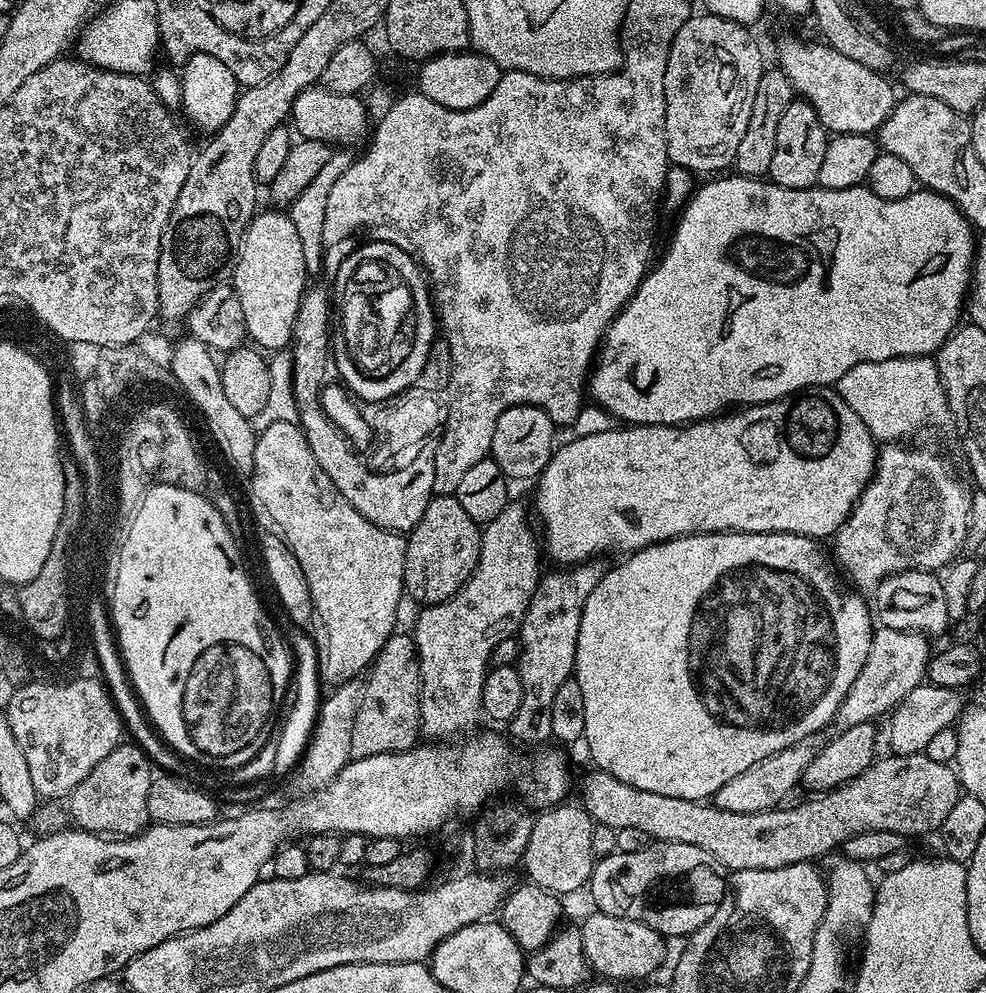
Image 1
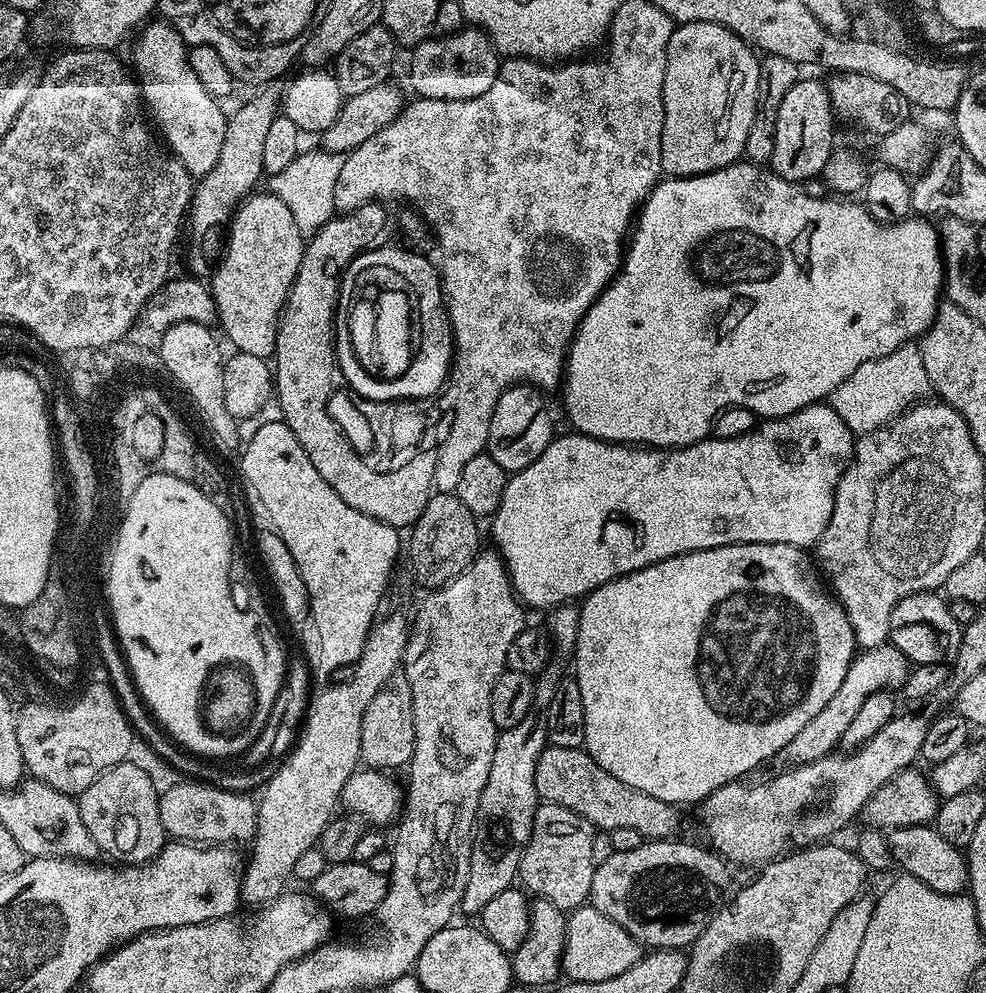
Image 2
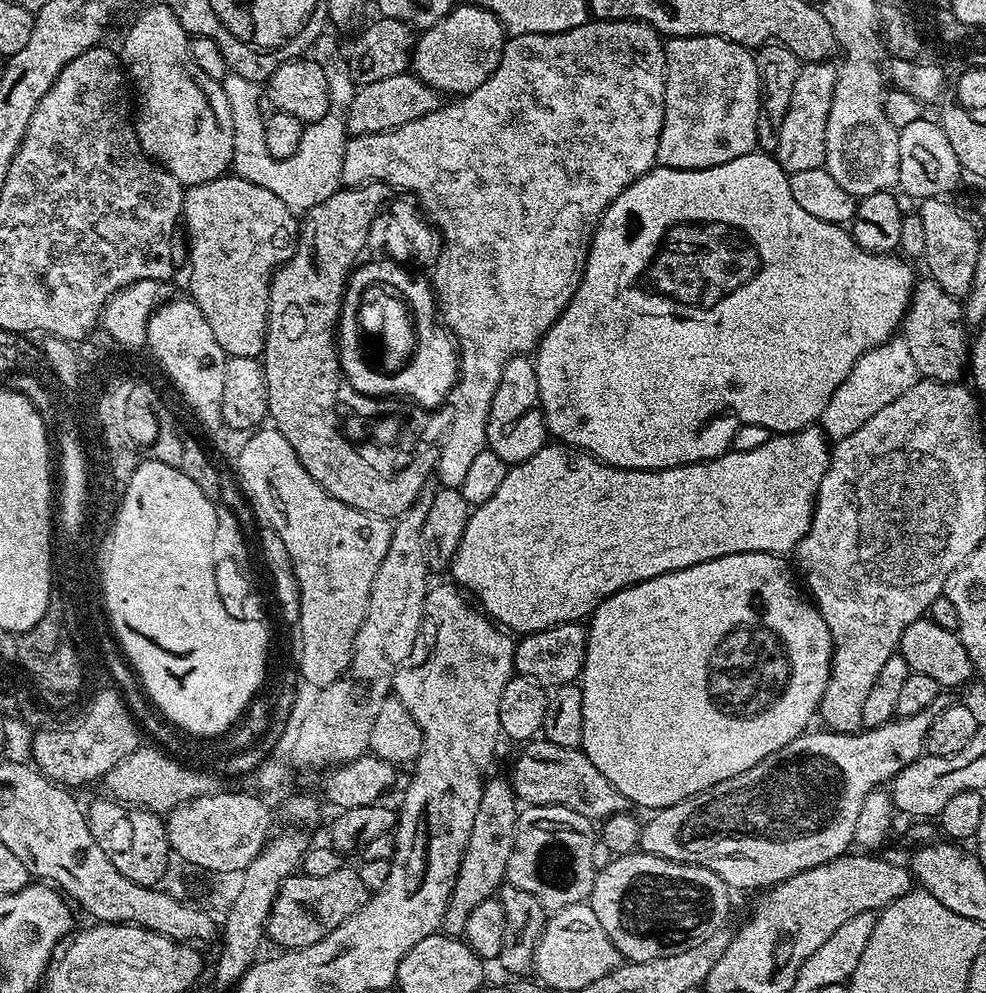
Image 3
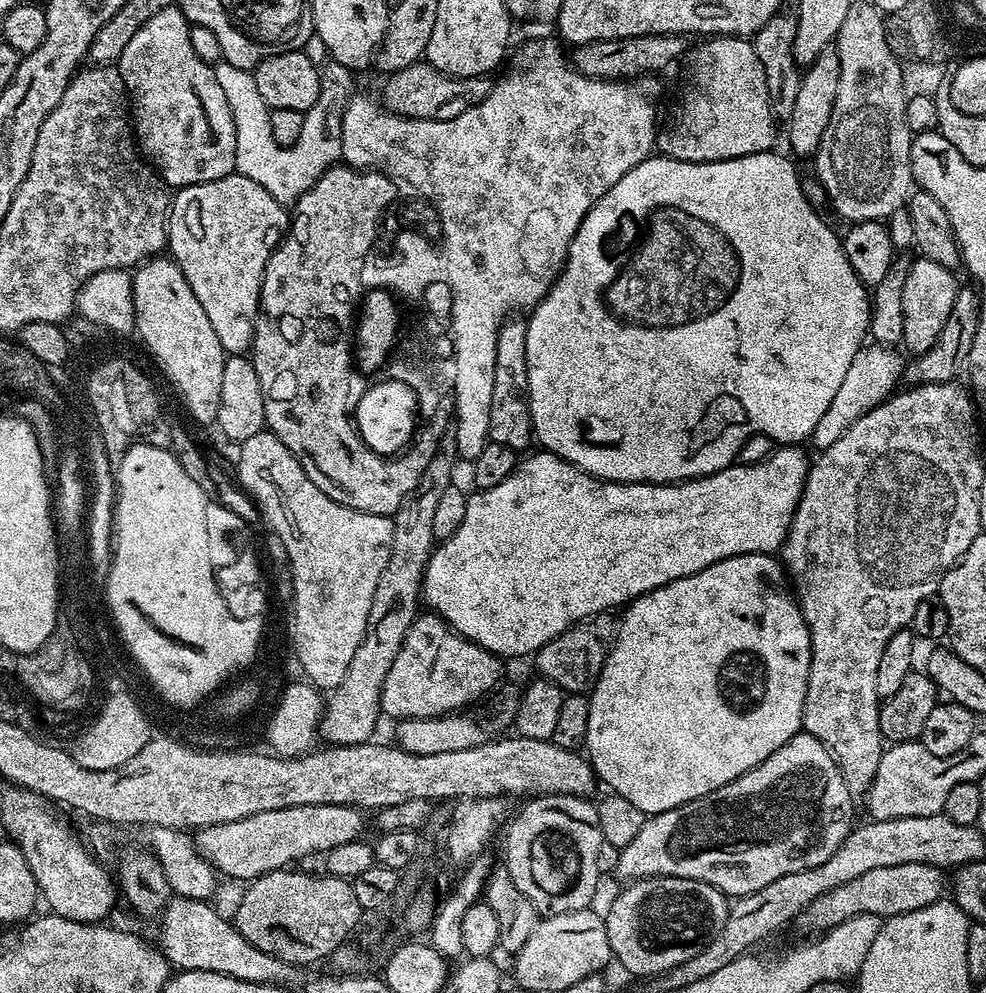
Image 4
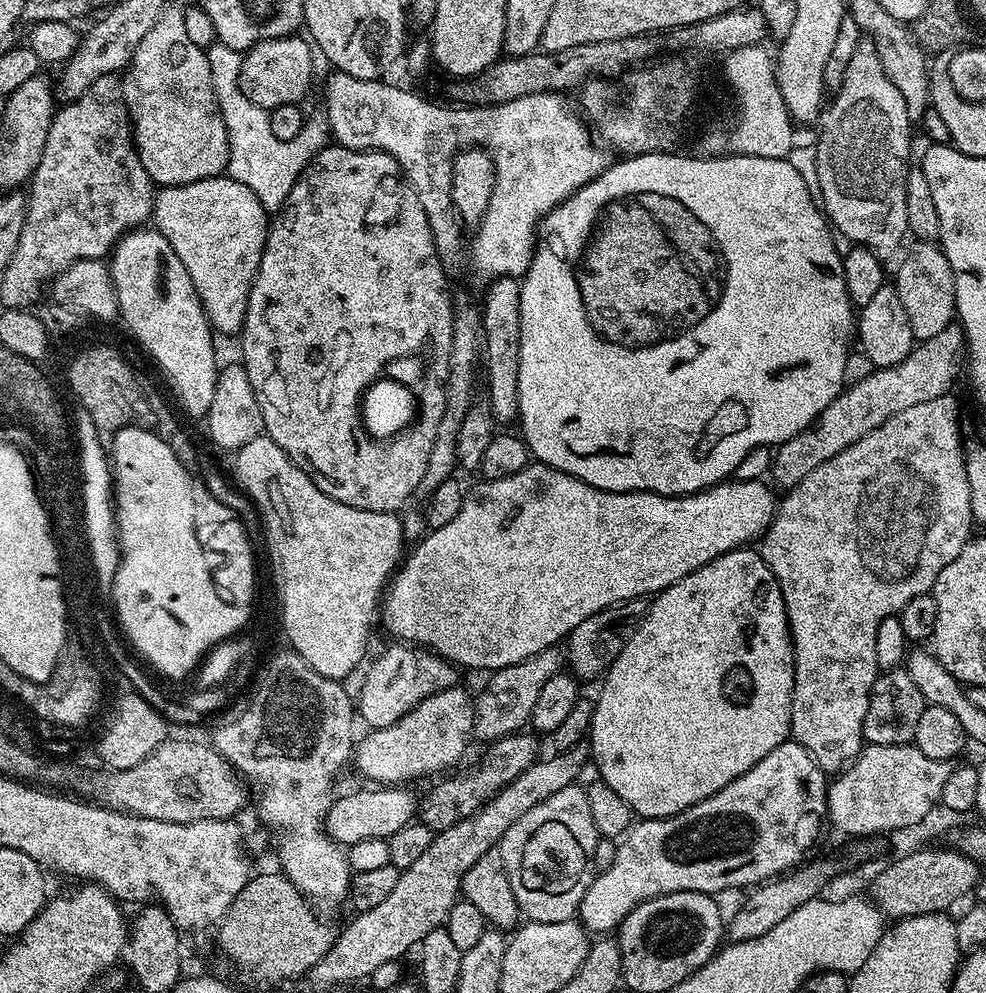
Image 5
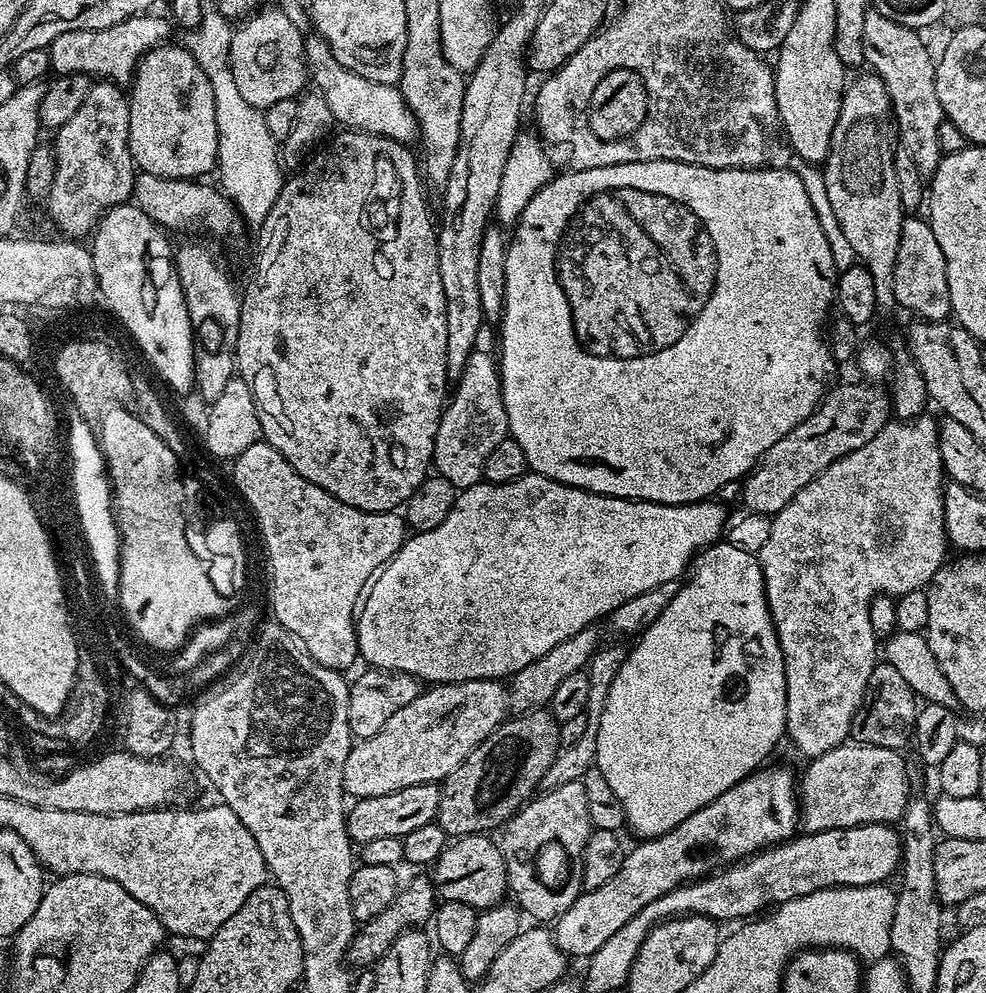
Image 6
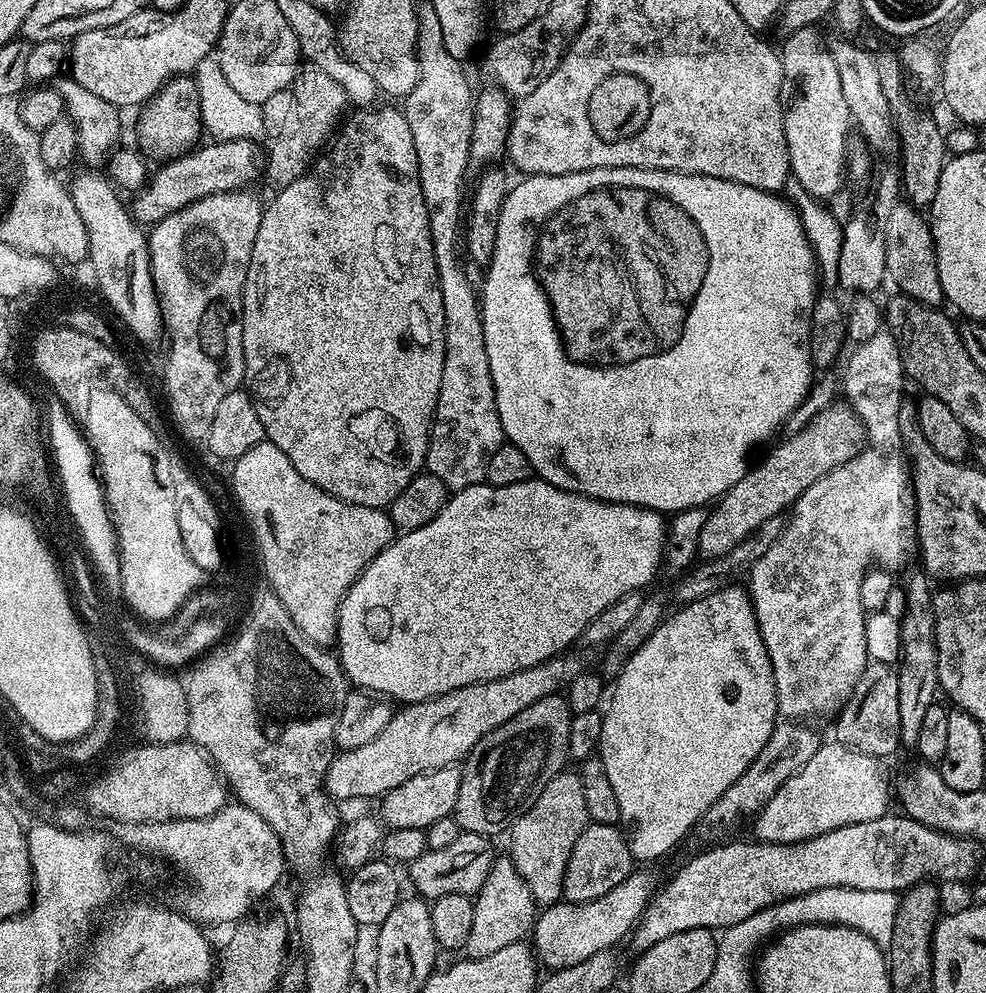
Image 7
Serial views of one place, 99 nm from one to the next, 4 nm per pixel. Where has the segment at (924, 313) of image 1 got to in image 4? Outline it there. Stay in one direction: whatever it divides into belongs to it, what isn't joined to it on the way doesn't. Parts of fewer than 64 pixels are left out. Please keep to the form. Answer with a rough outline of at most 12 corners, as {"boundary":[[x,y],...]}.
{"boundary":[[776,150],[653,154],[526,320],[610,484],[800,446],[870,292]]}

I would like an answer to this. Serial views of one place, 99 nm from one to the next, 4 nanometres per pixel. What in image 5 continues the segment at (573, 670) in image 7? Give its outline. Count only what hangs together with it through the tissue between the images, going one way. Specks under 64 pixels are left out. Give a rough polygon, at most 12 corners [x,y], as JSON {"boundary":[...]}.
{"boundary":[[453,686],[371,729],[354,765],[400,786],[464,756],[470,695]]}

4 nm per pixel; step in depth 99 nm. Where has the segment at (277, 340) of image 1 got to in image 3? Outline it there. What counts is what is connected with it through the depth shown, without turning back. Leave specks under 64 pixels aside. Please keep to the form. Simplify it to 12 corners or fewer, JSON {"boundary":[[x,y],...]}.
{"boundary":[[235,174],[188,188],[190,299],[218,346],[264,351],[298,216]]}

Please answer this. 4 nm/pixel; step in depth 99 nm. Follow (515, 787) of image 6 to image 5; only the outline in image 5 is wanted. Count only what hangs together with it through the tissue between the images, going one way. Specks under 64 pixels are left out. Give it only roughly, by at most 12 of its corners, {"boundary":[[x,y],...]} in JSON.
{"boundary":[[535,735],[503,736],[418,800],[433,834],[470,818],[536,763]]}

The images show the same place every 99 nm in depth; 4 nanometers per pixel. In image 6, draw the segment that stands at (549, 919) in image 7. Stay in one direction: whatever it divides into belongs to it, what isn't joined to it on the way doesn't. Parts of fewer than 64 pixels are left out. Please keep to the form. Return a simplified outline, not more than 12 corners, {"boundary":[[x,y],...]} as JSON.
{"boundary":[[761,767],[554,922],[593,956],[642,906],[797,835],[798,780]]}

